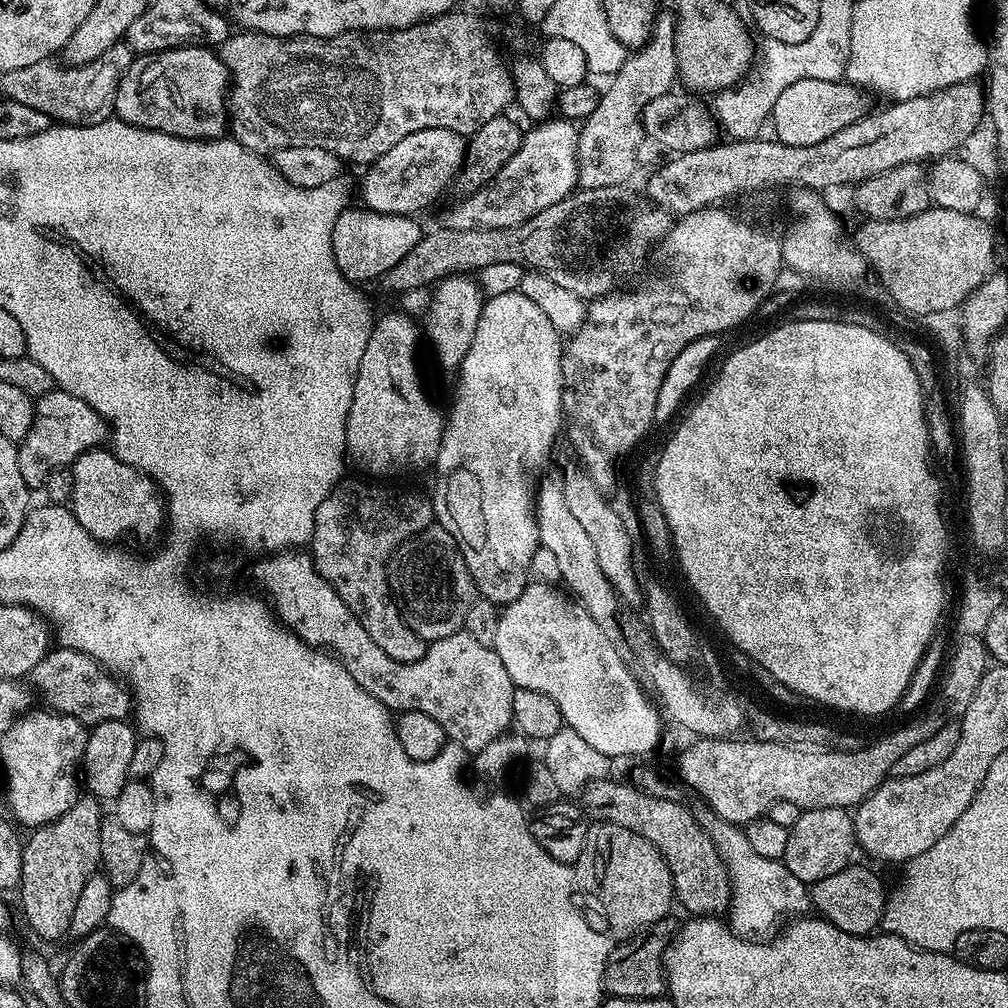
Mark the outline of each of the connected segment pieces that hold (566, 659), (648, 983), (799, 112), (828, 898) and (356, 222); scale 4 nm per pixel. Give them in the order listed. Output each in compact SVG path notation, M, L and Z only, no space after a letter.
M532 582L529 583L527 588L522 590L522 594L518 594L518 598L514 602L503 605L500 621L498 622L498 638L496 639L494 647L498 658L502 658L502 666L506 666L506 674L510 674L510 678L517 688L538 690L538 694L546 694L548 697L554 698L554 702L558 702L558 710L562 710L562 718L564 719L565 725L577 731L579 737L581 737L587 745L594 746L594 748L600 750L602 754L615 758L632 758L632 756L644 756L647 752L654 751L660 744L661 709L654 703L653 697L646 691L645 685L643 683L640 685L639 682L628 673L628 668L624 665L623 658L616 653L617 645L610 638L606 638L606 634L602 634L602 630L598 630L598 622L594 622L594 618L590 618L590 614L586 614L584 607L573 599L571 595L565 594L559 587L557 588L558 589L548 582Z
M665 918L646 926L640 932L619 941L613 947L604 964L604 990L609 997L621 996L627 1000L654 1000L666 992L664 955L676 939L678 924L672 918Z
M802 79L782 90L772 103L773 137L788 146L812 146L830 138L867 113L865 96L858 88L839 80Z
M853 862L848 867L838 870L838 874L830 874L830 878L822 878L810 888L810 904L817 908L819 915L829 924L838 926L838 930L846 930L846 934L855 936L871 936L881 927L884 919L884 905L886 903L886 888L884 884L868 868L863 868L859 862Z
M363 206L345 208L331 231L334 258L343 276L355 284L378 280L420 241L424 230L415 220L412 216L382 214Z

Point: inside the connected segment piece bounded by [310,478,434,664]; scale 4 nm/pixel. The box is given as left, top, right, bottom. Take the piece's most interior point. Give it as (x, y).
(356, 530)

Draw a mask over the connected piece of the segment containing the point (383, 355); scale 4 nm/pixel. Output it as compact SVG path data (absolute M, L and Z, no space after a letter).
M396 310L396 312L388 312L384 317L377 319L372 326L370 334L370 342L366 342L366 351L362 354L362 362L358 362L358 374L354 382L354 398L350 402L350 414L346 418L346 456L349 461L352 460L361 468L364 473L372 478L388 478L384 476L404 476L407 472L420 472L423 468L431 469L436 462L436 455L440 449L440 439L444 433L445 417L442 412L436 409L436 404L432 401L432 396L428 393L428 388L424 385L424 376L420 373L420 340L422 341L422 332L416 324L411 320L412 316L407 311Z

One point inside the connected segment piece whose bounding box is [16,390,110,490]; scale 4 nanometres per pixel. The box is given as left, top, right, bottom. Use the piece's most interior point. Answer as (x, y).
(64, 427)

